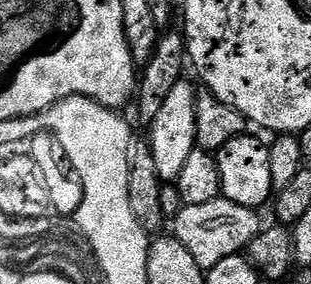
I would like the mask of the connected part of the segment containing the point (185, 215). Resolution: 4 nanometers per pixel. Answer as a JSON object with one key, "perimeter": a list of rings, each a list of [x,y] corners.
{"perimeter":[[[224,197],[215,201],[207,201],[207,205],[191,205],[185,207],[176,219],[172,220],[172,234],[199,261],[203,268],[211,268],[226,257],[242,254],[249,242],[263,230],[263,222],[252,207],[235,205],[235,201]]]}

